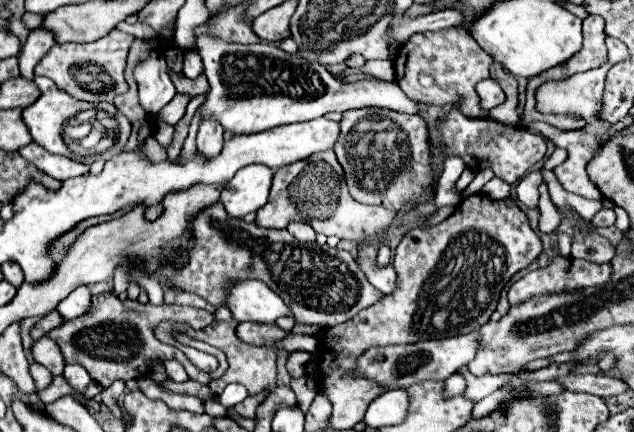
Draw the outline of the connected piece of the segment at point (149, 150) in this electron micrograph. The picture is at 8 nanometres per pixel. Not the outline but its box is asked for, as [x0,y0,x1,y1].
[140,136,167,162]

